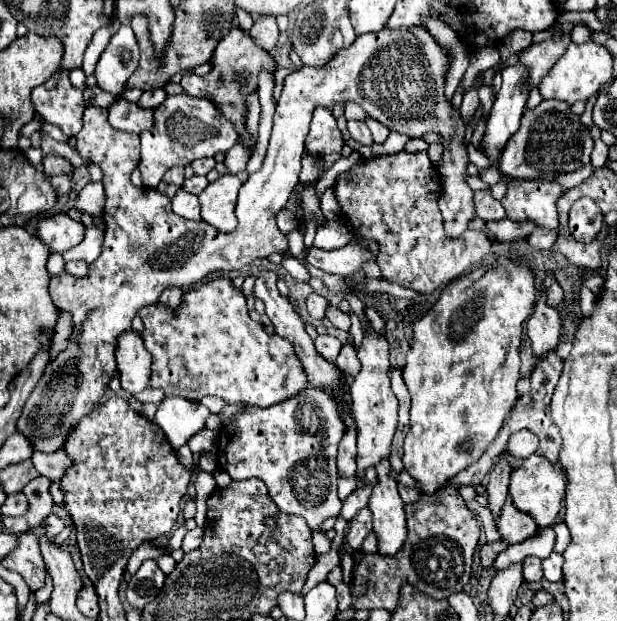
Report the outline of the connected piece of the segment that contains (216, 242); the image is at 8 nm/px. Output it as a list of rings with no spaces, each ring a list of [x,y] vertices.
[[[410,27],[410,29],[384,29],[384,31],[378,31],[376,35],[372,33],[360,35],[350,47],[340,49],[326,67],[320,67],[320,69],[302,67],[294,71],[292,75],[288,75],[280,103],[276,105],[274,127],[272,127],[264,163],[256,173],[250,173],[248,181],[240,187],[238,227],[232,233],[220,233],[206,221],[192,221],[192,219],[184,219],[176,215],[170,209],[170,199],[158,191],[136,189],[130,181],[130,173],[138,167],[140,137],[136,133],[126,133],[126,131],[110,127],[108,109],[88,105],[84,111],[84,127],[74,137],[76,139],[74,147],[86,161],[96,163],[104,171],[102,183],[106,189],[106,207],[102,213],[102,221],[104,221],[102,253],[94,263],[90,263],[90,271],[86,277],[68,275],[64,271],[62,275],[56,275],[50,279],[50,297],[54,305],[72,315],[72,327],[78,327],[78,331],[70,335],[66,349],[60,351],[56,359],[52,359],[46,365],[42,379],[38,381],[38,385],[34,387],[32,395],[28,397],[22,409],[22,415],[16,423],[16,431],[22,433],[32,443],[34,449],[64,449],[64,443],[68,435],[72,433],[72,427],[76,427],[76,423],[80,423],[80,419],[88,415],[92,407],[100,405],[108,381],[114,375],[118,375],[118,367],[116,367],[118,337],[132,329],[132,319],[136,317],[140,307],[148,303],[156,303],[160,293],[170,285],[190,287],[212,271],[218,271],[218,269],[234,271],[234,269],[242,269],[244,265],[256,259],[268,257],[270,253],[288,253],[288,237],[278,231],[276,215],[278,211],[284,209],[294,187],[298,185],[304,139],[308,135],[312,111],[318,105],[324,105],[330,109],[334,103],[344,105],[346,101],[356,101],[358,105],[362,105],[362,109],[372,119],[380,121],[390,131],[404,133],[410,137],[422,137],[426,131],[440,133],[444,137],[444,145],[442,145],[444,161],[438,167],[438,173],[442,177],[442,195],[438,199],[438,207],[444,217],[446,235],[452,239],[460,237],[466,231],[468,221],[474,219],[474,205],[472,205],[474,191],[464,183],[468,153],[466,153],[466,147],[462,145],[462,139],[464,139],[466,125],[460,117],[460,111],[454,111],[450,101],[444,99],[444,83],[446,83],[444,69],[446,67],[448,67],[448,59],[442,47],[436,43],[436,39],[426,29]]]

